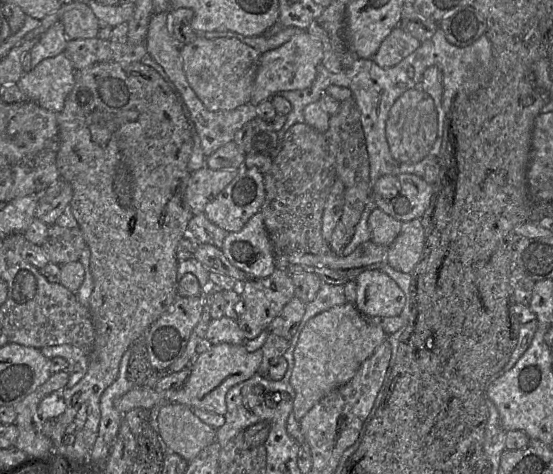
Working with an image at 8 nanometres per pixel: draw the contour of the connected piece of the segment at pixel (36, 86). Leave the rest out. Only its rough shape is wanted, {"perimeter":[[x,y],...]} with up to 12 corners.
{"perimeter":[[65,53],[17,82],[26,99],[60,113],[75,84]]}

